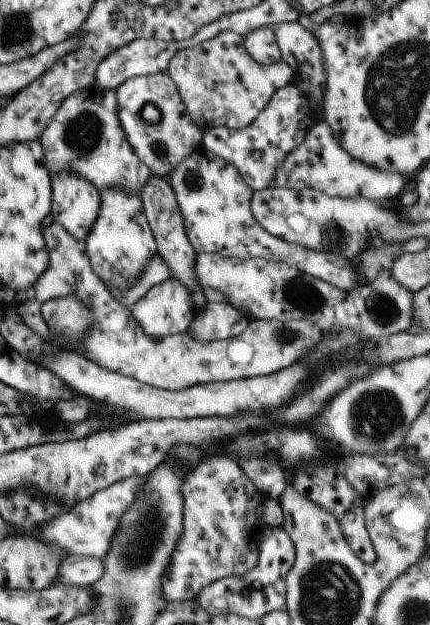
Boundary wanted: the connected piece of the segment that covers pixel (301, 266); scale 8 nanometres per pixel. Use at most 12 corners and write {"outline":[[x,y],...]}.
{"outline":[[201,145],[166,181],[195,253],[282,261],[342,291],[344,257],[265,233],[238,171]]}

